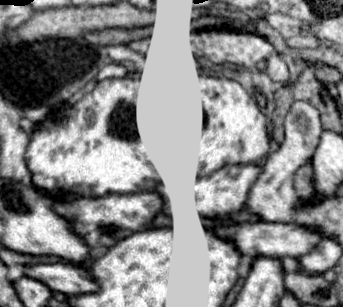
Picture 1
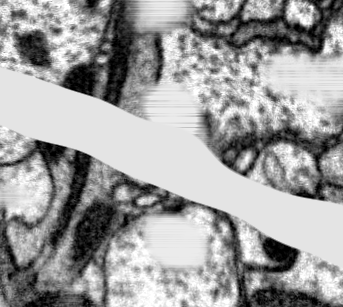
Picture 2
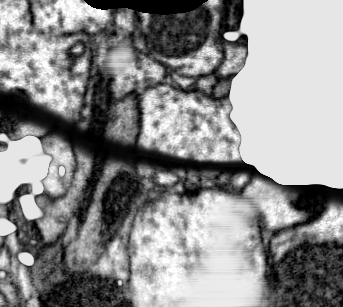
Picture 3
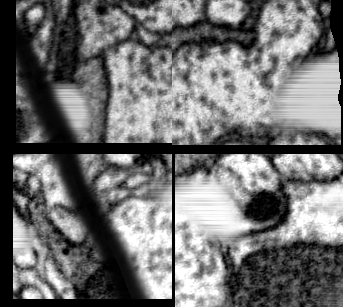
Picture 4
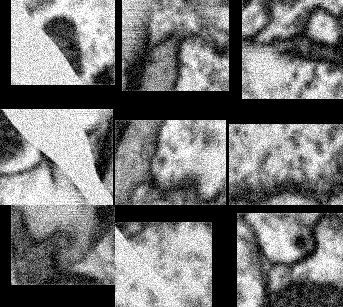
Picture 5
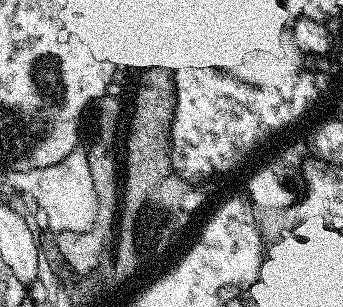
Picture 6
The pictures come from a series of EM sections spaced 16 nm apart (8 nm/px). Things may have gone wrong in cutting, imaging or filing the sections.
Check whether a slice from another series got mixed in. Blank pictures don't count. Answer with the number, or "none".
1

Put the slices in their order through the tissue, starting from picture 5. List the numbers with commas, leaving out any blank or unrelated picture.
5, 6, 3, 2, 4

